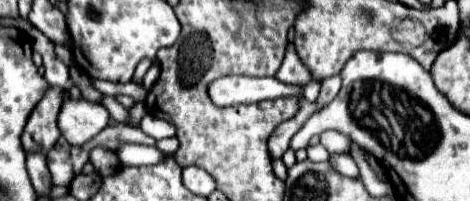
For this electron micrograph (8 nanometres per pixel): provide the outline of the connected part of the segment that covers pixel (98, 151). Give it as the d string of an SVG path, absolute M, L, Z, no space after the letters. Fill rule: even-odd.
M93 147L89 151L89 157L91 157L91 163L95 163L95 169L99 175L109 175L109 173L115 173L115 169L121 167L117 155L109 149L103 149L103 147Z

